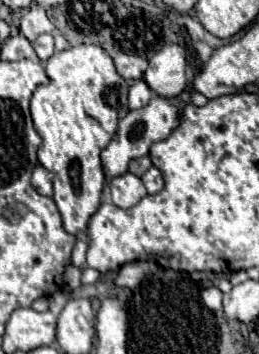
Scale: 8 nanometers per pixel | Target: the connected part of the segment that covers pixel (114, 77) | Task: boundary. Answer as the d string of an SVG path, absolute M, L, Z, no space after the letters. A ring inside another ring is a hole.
M93 44L55 52L47 62L49 84L33 92L31 116L43 144L37 150L41 166L53 172L53 200L69 234L85 234L89 218L101 204L105 172L101 152L111 142L117 120L127 104L127 80L115 70L111 56Z

